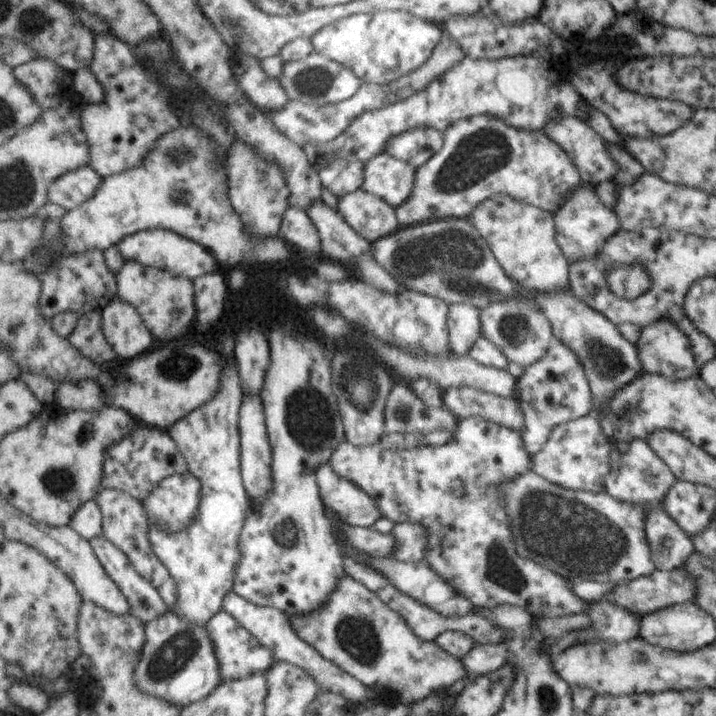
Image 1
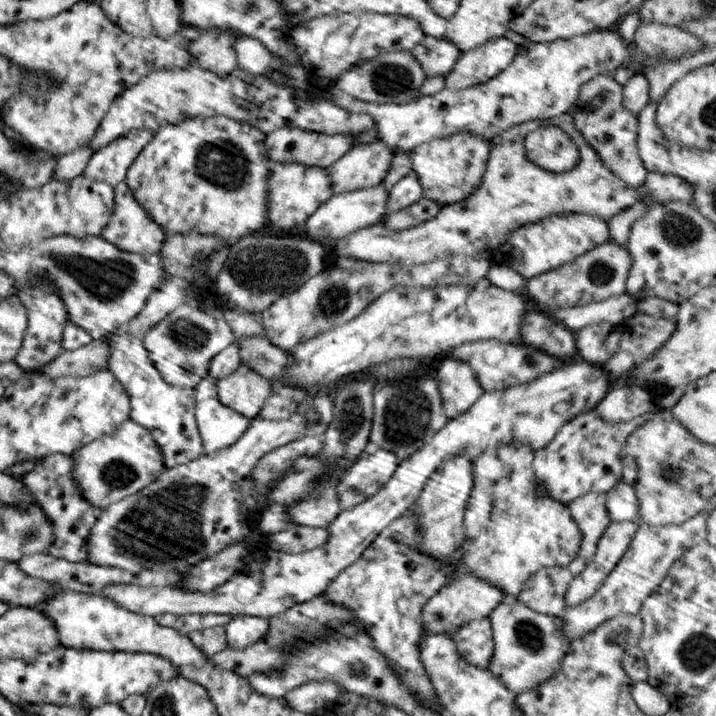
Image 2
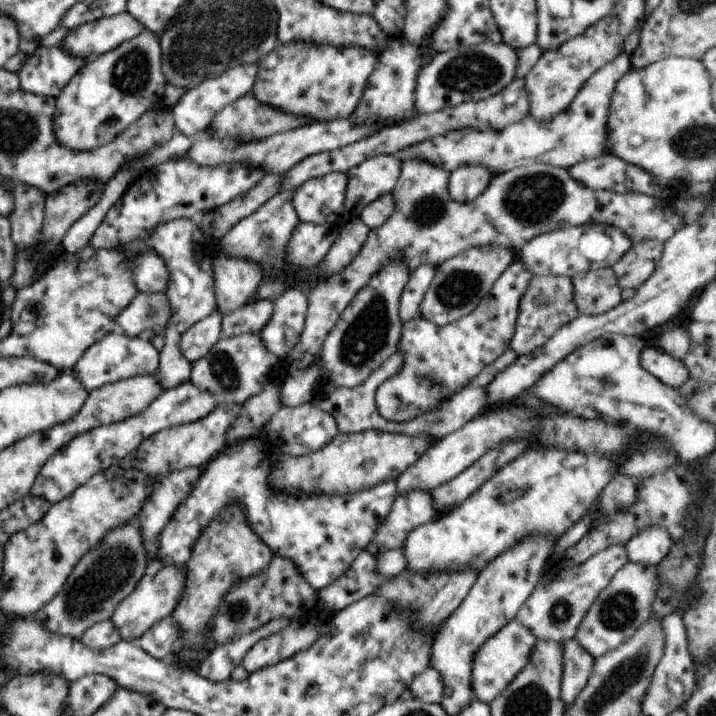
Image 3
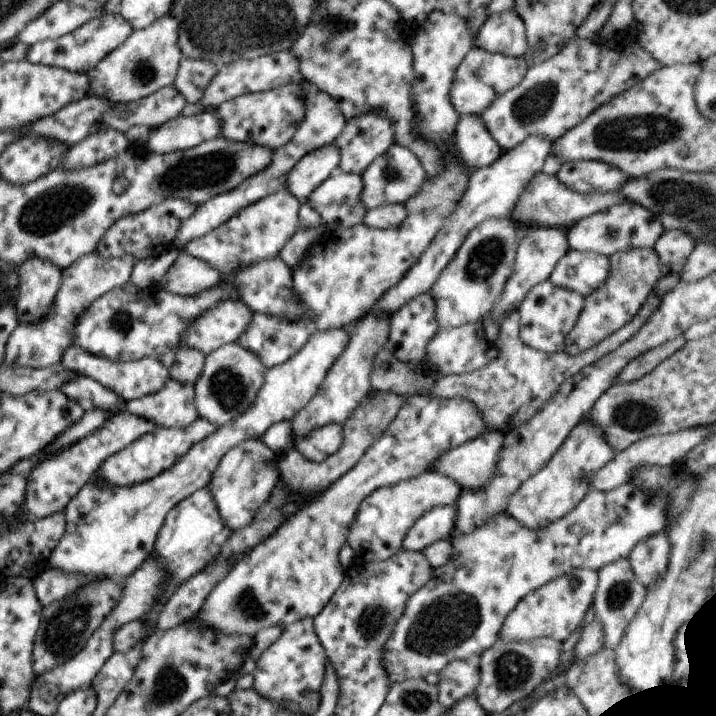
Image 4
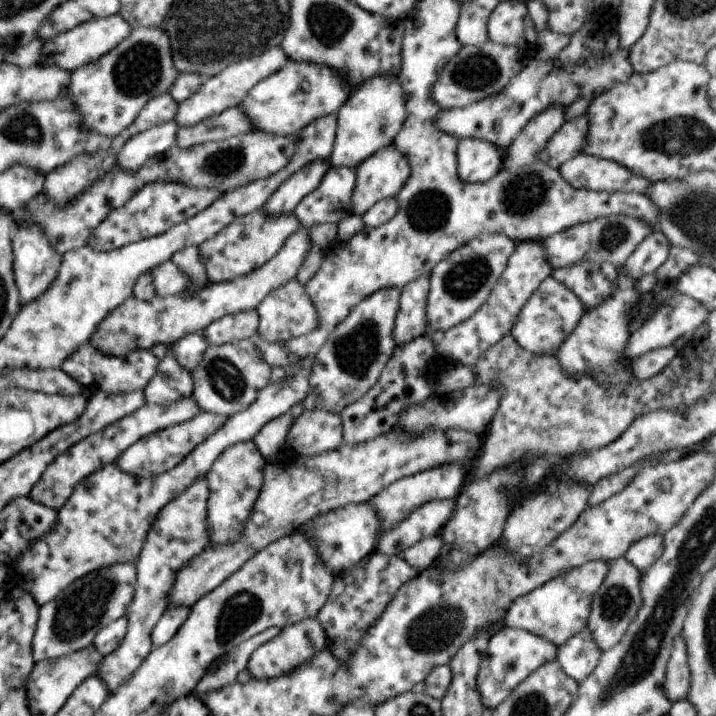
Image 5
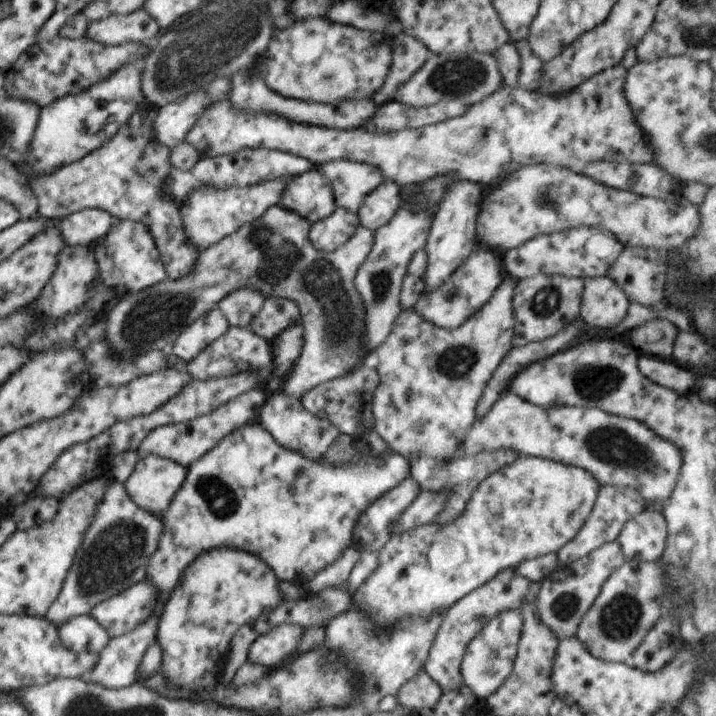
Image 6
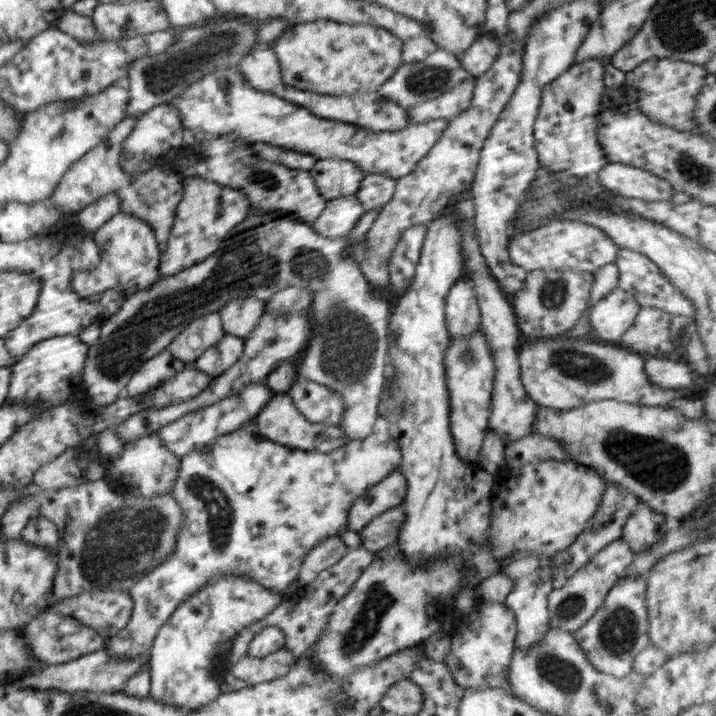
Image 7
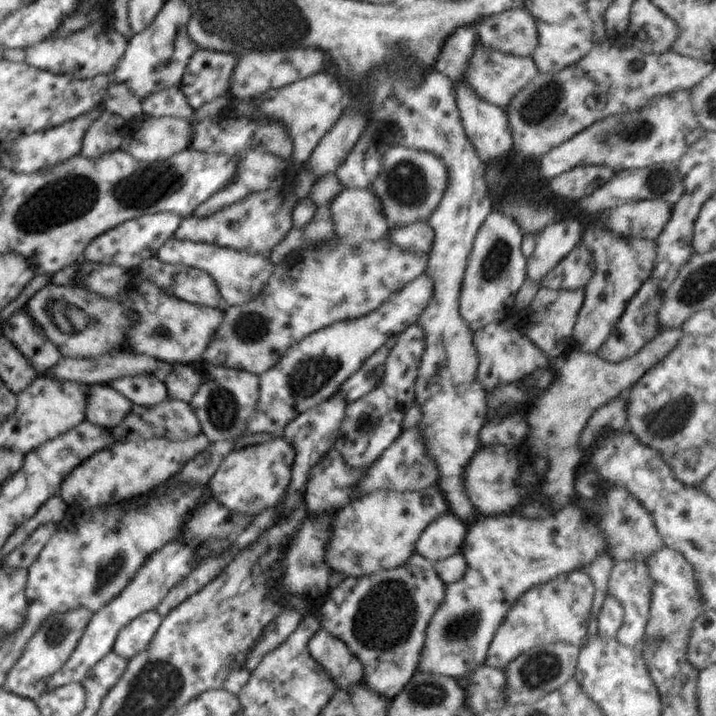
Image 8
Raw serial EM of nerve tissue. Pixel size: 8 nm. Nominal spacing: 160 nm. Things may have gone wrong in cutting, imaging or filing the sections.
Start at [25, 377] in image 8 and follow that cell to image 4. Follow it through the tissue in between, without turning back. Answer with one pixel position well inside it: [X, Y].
[31, 346]

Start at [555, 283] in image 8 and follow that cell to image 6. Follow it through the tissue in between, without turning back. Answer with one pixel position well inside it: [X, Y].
[603, 306]

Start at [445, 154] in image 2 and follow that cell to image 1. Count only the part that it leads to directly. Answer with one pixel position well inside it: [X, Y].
[256, 190]

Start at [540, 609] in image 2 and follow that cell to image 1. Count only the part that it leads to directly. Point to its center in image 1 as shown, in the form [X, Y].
[124, 522]

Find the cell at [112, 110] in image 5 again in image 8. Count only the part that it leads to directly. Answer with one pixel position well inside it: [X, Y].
[155, 60]

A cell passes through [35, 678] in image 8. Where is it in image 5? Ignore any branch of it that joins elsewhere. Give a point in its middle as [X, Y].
[70, 623]

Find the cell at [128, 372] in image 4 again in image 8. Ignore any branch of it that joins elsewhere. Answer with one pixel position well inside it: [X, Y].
[143, 391]

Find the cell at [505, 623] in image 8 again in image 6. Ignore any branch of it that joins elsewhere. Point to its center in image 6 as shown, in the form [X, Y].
[563, 599]

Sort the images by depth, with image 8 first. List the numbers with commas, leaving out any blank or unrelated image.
8, 4, 5, 3, 6, 7, 1, 2

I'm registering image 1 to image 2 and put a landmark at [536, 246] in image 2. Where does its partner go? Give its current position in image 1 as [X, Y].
[193, 250]

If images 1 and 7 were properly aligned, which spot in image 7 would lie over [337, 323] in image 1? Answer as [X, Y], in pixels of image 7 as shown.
[371, 316]

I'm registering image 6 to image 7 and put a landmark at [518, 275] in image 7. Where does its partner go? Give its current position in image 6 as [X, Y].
[515, 282]

